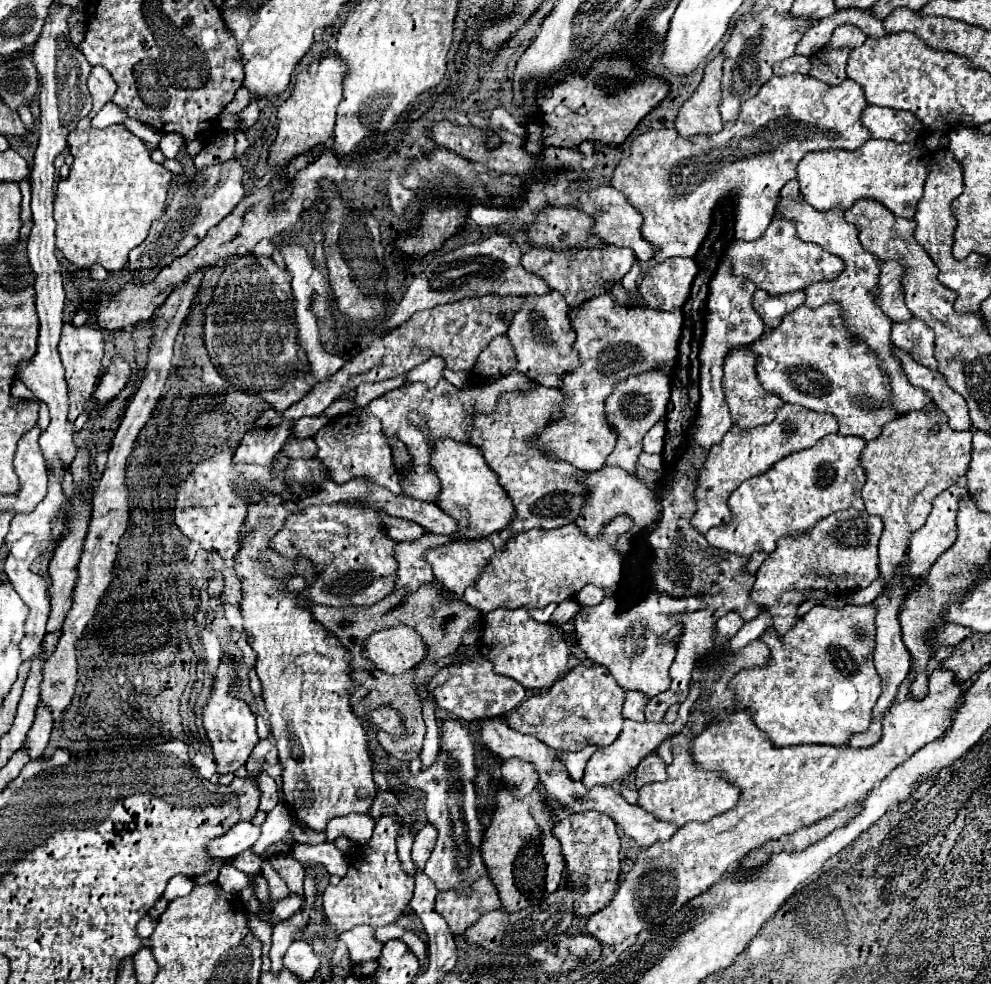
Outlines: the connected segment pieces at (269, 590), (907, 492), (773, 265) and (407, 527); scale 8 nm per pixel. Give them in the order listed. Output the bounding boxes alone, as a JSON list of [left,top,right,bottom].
[[234,496,376,832],[860,410,972,588],[726,218,844,296],[384,516,426,542]]

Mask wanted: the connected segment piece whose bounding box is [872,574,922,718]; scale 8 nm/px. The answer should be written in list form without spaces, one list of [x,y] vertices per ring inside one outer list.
[[[902,574],[902,580],[900,584],[894,584],[892,588],[886,588],[882,590],[882,594],[876,596],[874,600],[874,606],[876,606],[876,650],[874,650],[874,666],[882,678],[882,694],[874,706],[874,718],[880,718],[884,716],[884,712],[892,706],[892,702],[896,700],[896,694],[898,694],[898,688],[900,684],[904,682],[904,678],[908,676],[910,672],[910,664],[912,664],[912,658],[902,642],[902,630],[900,630],[900,620],[898,620],[898,614],[900,614],[900,608],[902,608],[902,602],[904,598],[922,584],[922,578],[914,578],[914,576],[908,576],[908,574]]]

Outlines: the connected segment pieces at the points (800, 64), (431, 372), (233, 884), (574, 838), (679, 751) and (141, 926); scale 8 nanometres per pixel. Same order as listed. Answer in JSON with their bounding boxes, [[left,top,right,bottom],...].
[[774,56,812,76],[406,356,446,388],[218,864,248,892],[552,812,620,916],[638,718,740,826],[136,916,156,938]]

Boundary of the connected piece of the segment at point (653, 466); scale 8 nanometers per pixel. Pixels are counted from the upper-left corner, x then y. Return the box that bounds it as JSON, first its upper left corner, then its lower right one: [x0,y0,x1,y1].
[638,452,664,472]

